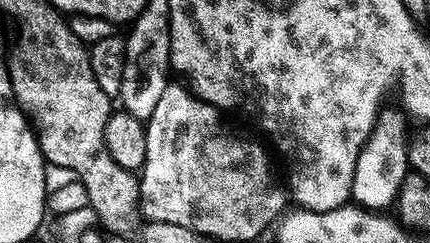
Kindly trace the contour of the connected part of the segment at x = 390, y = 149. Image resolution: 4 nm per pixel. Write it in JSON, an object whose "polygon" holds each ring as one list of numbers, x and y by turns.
{"polygon":[[379,111,378,118,374,121,374,129,370,132,366,145,362,147,361,154,356,158,356,170,350,187,353,203,367,210,386,210,389,204,391,207,397,201,404,178,411,171,408,135,406,136,407,117,401,111,386,111]]}

